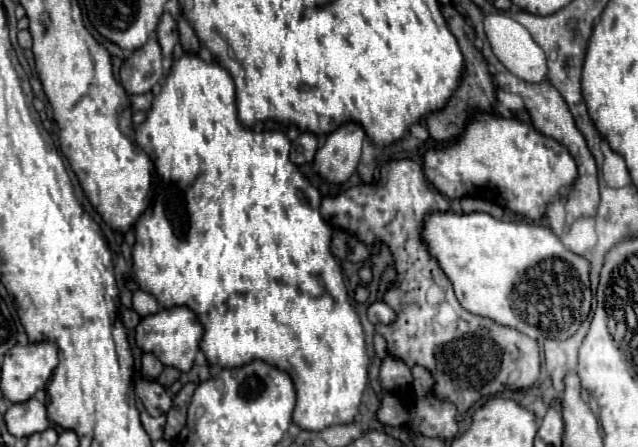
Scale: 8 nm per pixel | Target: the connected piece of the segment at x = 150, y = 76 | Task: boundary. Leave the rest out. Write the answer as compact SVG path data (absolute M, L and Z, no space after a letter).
M151 36L149 42L127 56L121 66L121 86L129 94L145 94L151 92L163 80L163 64L161 64L161 48L157 38Z

